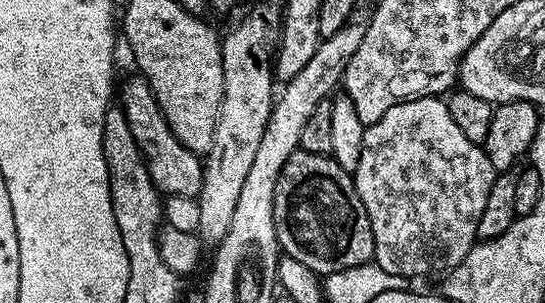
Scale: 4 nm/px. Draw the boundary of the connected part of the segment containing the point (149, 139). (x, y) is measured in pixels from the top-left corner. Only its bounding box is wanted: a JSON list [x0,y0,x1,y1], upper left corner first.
[120,76,203,199]

